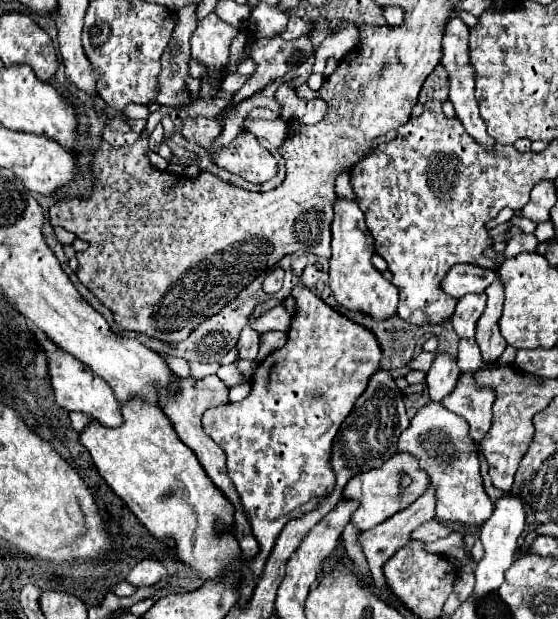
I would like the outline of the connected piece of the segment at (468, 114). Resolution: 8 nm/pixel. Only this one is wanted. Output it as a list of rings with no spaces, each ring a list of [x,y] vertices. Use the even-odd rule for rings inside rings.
[[[453,18],[447,22],[445,26],[445,32],[443,32],[443,58],[441,58],[441,64],[447,68],[449,72],[449,100],[453,102],[455,106],[455,112],[457,112],[457,118],[463,122],[467,134],[471,134],[471,138],[475,138],[475,142],[479,142],[481,146],[487,146],[487,150],[493,150],[495,148],[495,138],[491,138],[487,134],[487,126],[479,114],[479,108],[477,108],[477,100],[473,96],[473,88],[475,88],[475,82],[473,82],[473,68],[469,66],[469,54],[467,54],[467,26],[461,18]]]

